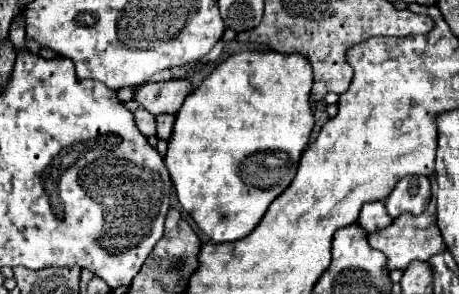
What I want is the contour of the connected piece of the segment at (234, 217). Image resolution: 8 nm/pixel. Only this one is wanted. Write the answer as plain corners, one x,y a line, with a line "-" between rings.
239,52
221,62
201,86
185,98
181,110
175,114
175,126
167,140
163,162
181,208
191,214
211,242
235,242
249,236
265,216
269,204
291,184
301,152
307,148
313,130
313,112
309,108
311,84
311,66
307,58
299,54

